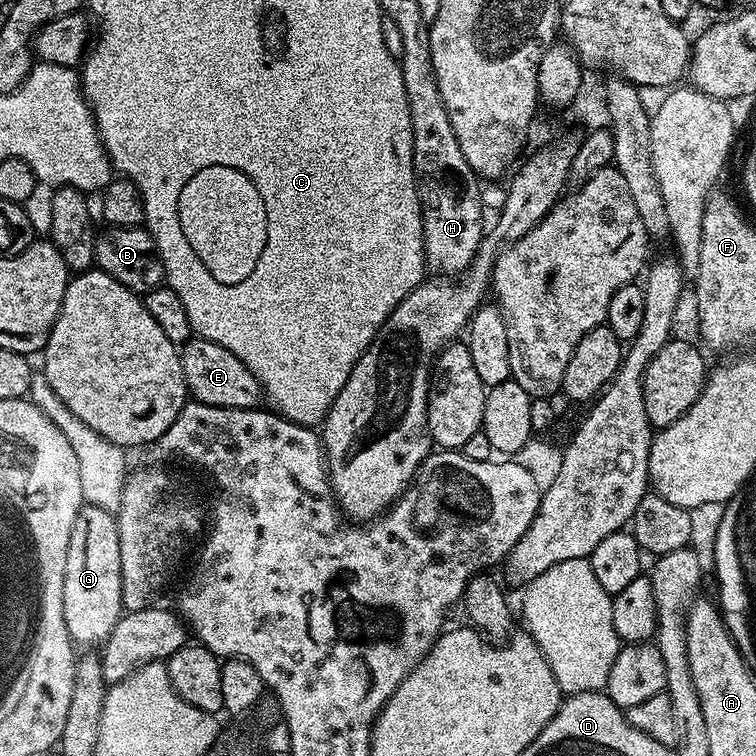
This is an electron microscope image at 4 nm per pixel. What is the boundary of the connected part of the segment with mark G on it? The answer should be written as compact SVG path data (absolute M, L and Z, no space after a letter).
M91 506L81 508L78 518L74 518L74 530L70 530L70 550L66 550L66 578L63 591L65 599L66 629L73 644L84 650L92 650L103 645L110 630L120 620L122 602L122 550L120 549L120 525L117 517L105 509Z

